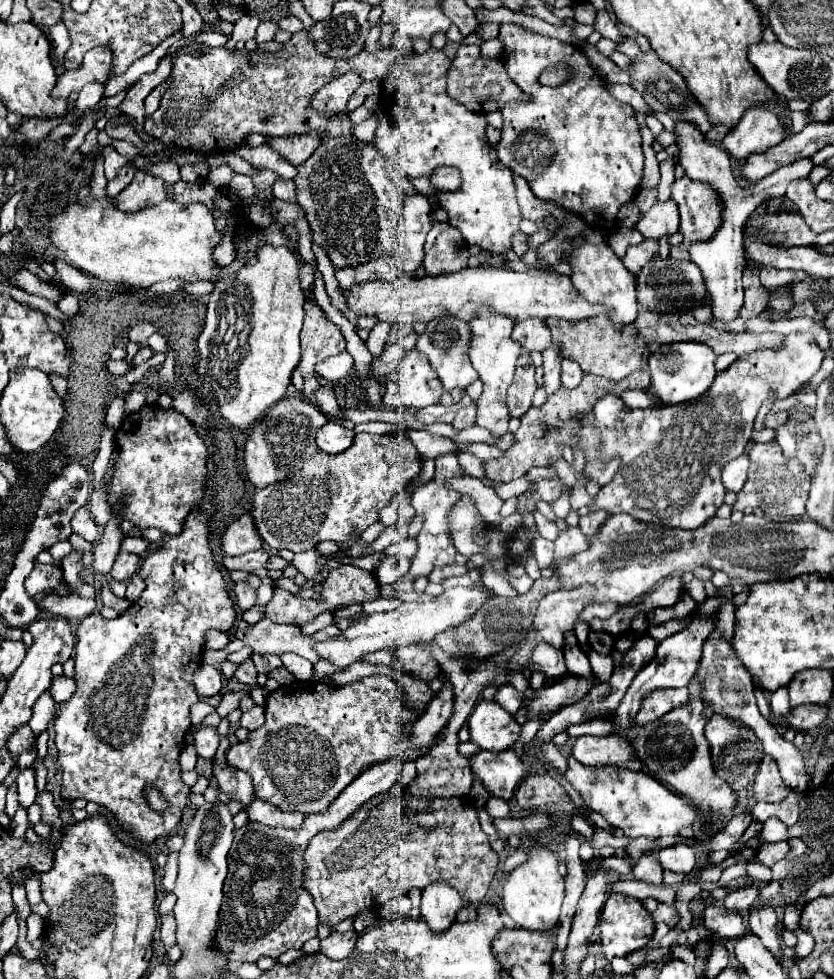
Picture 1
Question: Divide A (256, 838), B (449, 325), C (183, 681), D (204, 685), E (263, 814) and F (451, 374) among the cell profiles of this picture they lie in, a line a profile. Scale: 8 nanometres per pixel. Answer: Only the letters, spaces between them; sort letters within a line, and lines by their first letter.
A
B F
C
D
E

